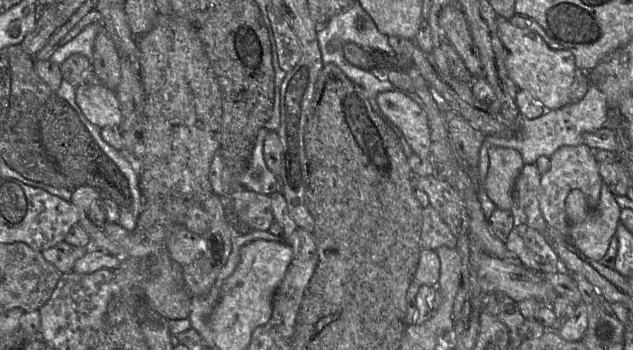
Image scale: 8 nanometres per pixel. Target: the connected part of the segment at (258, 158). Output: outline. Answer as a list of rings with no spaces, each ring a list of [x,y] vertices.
[[[266,128],[259,130],[249,165],[241,177],[241,185],[248,190],[270,196],[279,191],[279,178],[269,170],[263,158],[263,144],[268,132]]]

